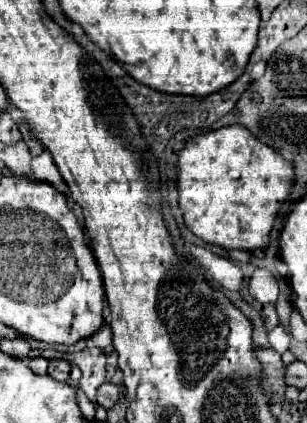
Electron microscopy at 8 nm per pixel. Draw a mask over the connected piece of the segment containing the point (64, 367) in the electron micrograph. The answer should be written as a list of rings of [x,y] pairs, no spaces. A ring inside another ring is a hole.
[[[50,360],[50,366],[48,366],[48,374],[54,376],[54,380],[68,380],[70,376],[70,364],[66,360]]]

